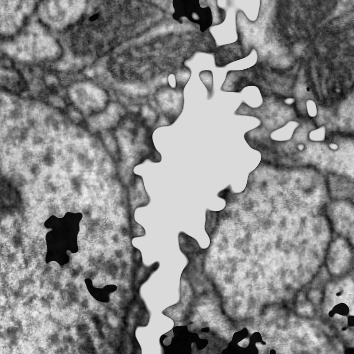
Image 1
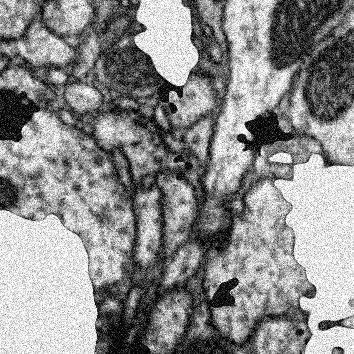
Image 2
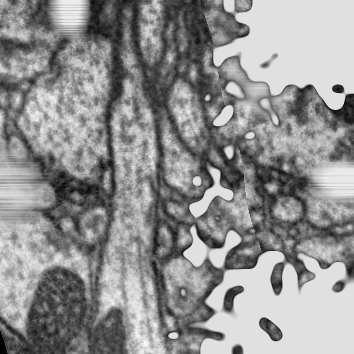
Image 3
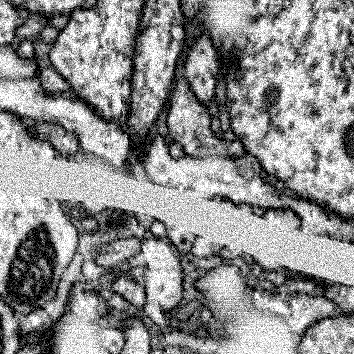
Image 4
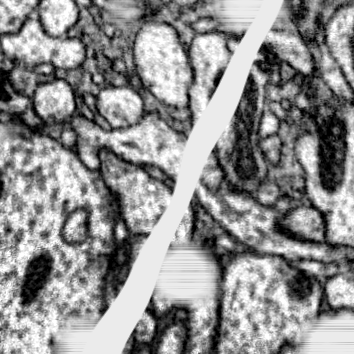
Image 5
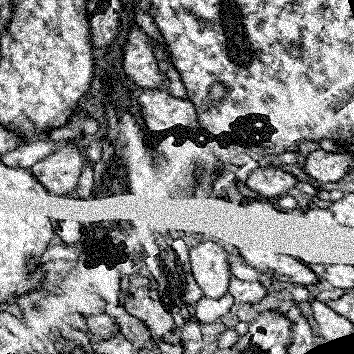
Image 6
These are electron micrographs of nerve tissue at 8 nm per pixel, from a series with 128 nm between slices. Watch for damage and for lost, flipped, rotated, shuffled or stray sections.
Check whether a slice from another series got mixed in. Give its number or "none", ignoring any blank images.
none

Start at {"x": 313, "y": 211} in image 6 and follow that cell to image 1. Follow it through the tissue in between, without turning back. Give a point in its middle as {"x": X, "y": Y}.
{"x": 36, "y": 44}

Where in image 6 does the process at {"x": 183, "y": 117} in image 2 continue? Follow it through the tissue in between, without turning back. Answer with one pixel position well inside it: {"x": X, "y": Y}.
{"x": 210, "y": 271}

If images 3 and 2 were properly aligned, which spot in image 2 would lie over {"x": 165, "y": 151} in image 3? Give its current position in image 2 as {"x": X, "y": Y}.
{"x": 180, "y": 220}

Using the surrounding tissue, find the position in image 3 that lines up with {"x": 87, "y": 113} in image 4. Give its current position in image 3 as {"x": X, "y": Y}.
{"x": 69, "y": 163}

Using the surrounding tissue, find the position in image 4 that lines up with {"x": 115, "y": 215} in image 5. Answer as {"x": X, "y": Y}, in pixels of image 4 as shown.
{"x": 227, "y": 110}

